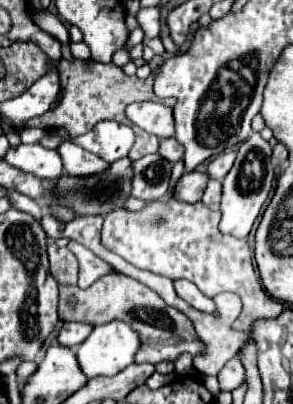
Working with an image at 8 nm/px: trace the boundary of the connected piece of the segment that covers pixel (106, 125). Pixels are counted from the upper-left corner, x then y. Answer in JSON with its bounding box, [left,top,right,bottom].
[71,121,133,163]

